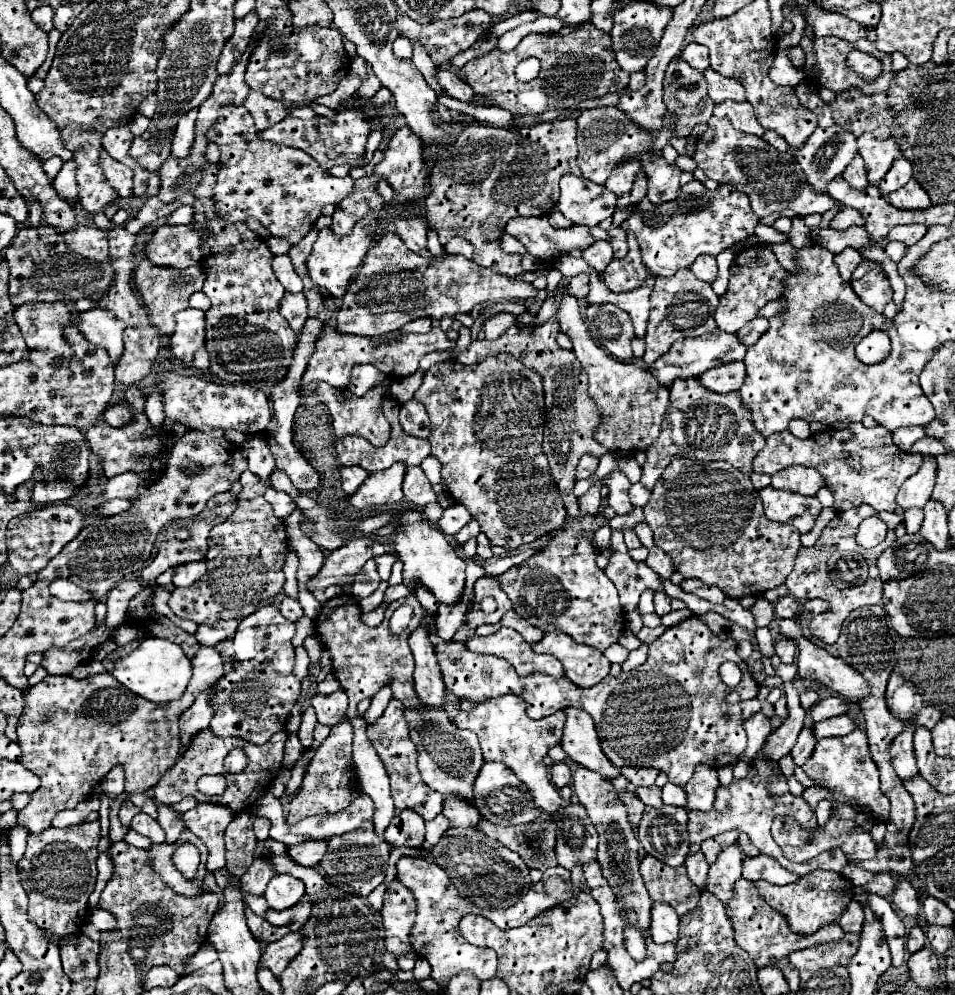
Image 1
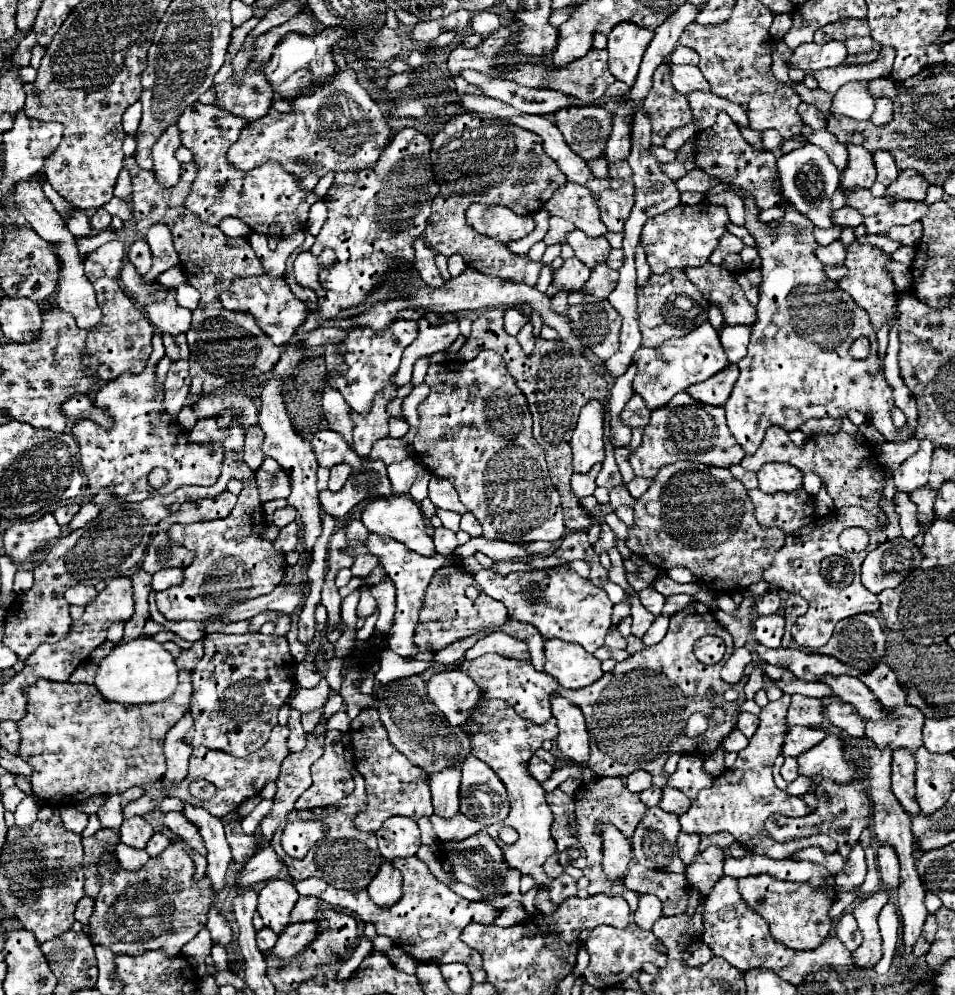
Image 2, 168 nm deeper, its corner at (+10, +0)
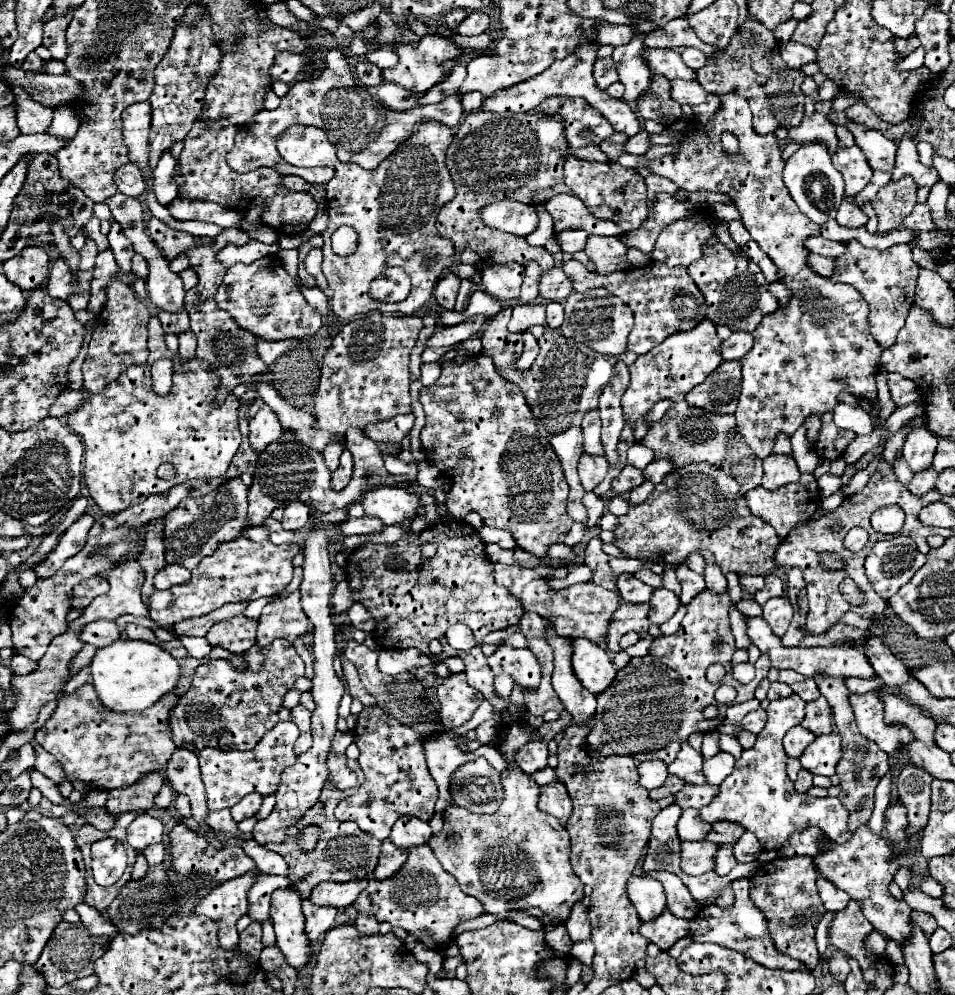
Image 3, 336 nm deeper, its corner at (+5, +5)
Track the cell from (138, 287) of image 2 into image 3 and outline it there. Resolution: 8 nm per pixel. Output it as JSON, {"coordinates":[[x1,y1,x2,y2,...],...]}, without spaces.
{"coordinates":[[110,219,108,241,110,241,110,245,112,245,112,251,114,251,114,257,116,257,118,267,120,267,124,273,128,273,128,271,130,271,130,257,134,255,134,251,132,251,132,245,126,241,124,233,120,231,120,225,118,225,114,219]]}

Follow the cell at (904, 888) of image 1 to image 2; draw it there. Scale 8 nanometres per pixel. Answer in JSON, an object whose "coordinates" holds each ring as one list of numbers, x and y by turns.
{"coordinates":[[881,844,877,850,877,866,881,882,887,890,897,890,899,886,899,860,895,856,895,850,887,844]]}

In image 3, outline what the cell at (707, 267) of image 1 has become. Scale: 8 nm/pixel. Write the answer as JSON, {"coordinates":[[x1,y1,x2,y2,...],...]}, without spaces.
{"coordinates":[[718,237,716,241,712,241,712,245,704,245,704,257,688,265,688,273,706,299,706,317,716,325,728,325,732,331,752,333,760,325,764,315,778,309,776,297,772,297,762,285,758,285,754,275,748,271,748,255,732,253,718,241]]}

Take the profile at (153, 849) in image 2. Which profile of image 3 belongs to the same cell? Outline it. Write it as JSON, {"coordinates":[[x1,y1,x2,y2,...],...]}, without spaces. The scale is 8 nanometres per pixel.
{"coordinates":[[154,843,154,845,148,845,148,847,142,851,142,855,146,857,148,865,154,867,154,865,160,865,160,863,164,861,164,855,166,855,164,849,166,849,166,847,164,847,162,843]]}

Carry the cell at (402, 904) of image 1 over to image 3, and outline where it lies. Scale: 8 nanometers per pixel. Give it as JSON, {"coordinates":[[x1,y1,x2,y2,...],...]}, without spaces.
{"coordinates":[[386,839,380,849,380,859,378,859,378,867,374,871,374,879,392,877,404,865,406,857,408,857,408,849,400,849,400,847,392,845,392,841]]}

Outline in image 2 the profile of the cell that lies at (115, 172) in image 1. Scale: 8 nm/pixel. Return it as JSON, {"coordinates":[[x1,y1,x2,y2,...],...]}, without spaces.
{"coordinates":[[123,168,121,174,119,174,119,178,117,178,117,182,115,182,115,196,125,200,129,194,131,194,131,176,129,176,129,172]]}

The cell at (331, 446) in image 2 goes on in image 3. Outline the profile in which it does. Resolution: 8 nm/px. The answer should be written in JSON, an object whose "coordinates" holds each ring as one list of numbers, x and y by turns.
{"coordinates":[[258,383,256,391,260,393,260,397,264,399,266,405,270,405,274,409,274,413,280,417,282,429,284,431,296,431,298,433,298,441,302,441,304,445,316,447,318,451,324,451,326,443,336,439,336,441,344,441,344,437,338,435,330,435,326,431,316,431,314,429,314,417,302,409,292,407,286,399,282,399,278,395,278,391,270,385,270,383]]}

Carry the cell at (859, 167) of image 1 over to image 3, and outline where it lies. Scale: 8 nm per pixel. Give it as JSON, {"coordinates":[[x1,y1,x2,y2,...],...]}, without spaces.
{"coordinates":[[814,113,810,117,804,117,800,127,794,127,788,131,790,139,794,143,810,143,810,141,824,141,828,151,834,153,838,149,838,137,836,137,836,127,828,121,826,115]]}

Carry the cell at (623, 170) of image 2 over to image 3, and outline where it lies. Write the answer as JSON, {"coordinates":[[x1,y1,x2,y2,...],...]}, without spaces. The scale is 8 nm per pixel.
{"coordinates":[[612,133,612,137,608,137,600,143,600,149,608,155,610,161,616,161,624,153,624,141,626,139,628,137,624,137,624,133]]}

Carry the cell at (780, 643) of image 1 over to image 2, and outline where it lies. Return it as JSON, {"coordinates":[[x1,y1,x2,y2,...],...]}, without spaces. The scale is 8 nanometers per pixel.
{"coordinates":[[771,614,771,616,759,616,755,620,755,640,767,648,779,648,781,638,783,638,783,628,785,628,785,618,781,614]]}

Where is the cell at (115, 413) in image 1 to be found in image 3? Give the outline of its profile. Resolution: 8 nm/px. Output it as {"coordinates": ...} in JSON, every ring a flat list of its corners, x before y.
{"coordinates":[[64,389,64,391,56,397,56,401,52,403,52,407,48,409,48,415,52,415,52,417,64,417,64,415,72,413,72,411,82,403,84,395,86,395,84,391]]}

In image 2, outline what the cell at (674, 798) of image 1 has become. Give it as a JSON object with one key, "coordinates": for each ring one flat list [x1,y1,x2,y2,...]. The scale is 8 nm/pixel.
{"coordinates":[[665,786,665,788,663,788,663,798,661,798,659,806,661,806,663,810,667,810,667,812,683,814,683,812,687,812,687,810,689,810,691,800,689,800,685,794,681,794,679,790]]}

